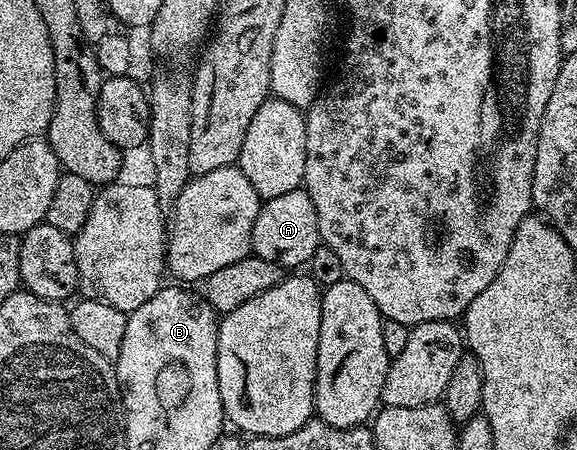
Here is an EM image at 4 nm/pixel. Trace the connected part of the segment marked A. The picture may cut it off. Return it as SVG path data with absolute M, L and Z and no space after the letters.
M304 188L287 191L287 195L270 197L262 204L255 219L255 227L251 231L251 243L252 252L263 259L271 259L271 263L279 263L286 267L308 266L311 255L315 255L317 246L322 244L322 239L319 235L315 203L311 203Z

